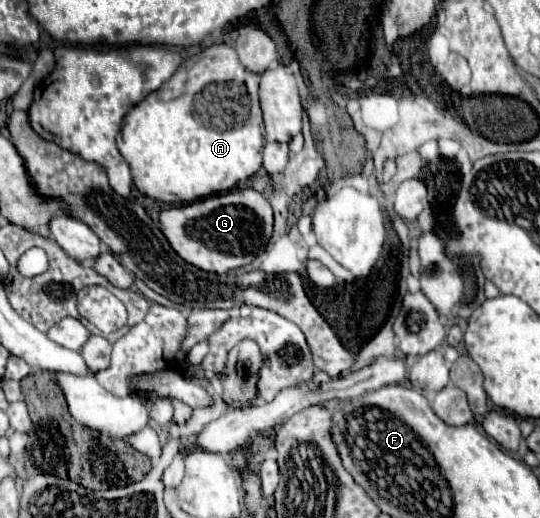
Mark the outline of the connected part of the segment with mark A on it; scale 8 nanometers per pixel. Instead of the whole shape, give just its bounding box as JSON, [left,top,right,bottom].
[118,44,263,204]

